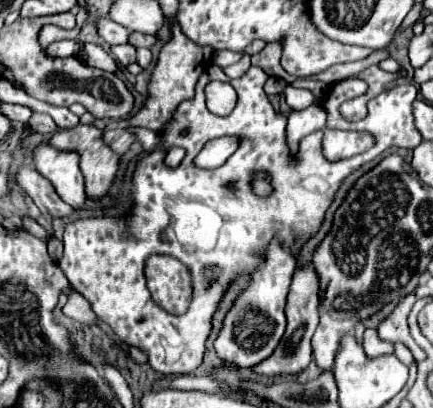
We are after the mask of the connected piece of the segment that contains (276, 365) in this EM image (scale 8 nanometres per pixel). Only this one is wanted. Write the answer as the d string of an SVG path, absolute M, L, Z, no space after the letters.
M311 264L297 268L293 274L293 282L289 288L289 296L287 296L287 330L285 336L279 344L279 348L261 364L257 364L253 370L257 374L263 376L275 376L275 374L297 374L301 370L305 370L309 366L309 362L313 360L313 352L311 352L311 336L315 334L315 328L319 326L319 296L321 292L321 284L319 284L319 274L315 272L315 268Z

